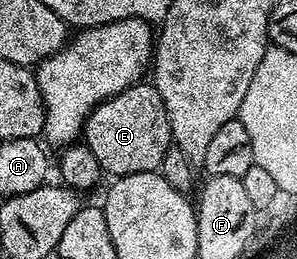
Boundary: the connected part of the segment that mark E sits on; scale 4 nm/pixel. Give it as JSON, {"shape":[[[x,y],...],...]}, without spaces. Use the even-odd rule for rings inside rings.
{"shape":[[[142,80],[113,98],[100,102],[85,121],[83,142],[91,148],[91,152],[95,152],[95,160],[99,160],[106,175],[160,171],[163,156],[167,156],[169,147],[174,145],[163,96],[159,96],[156,86]]]}

